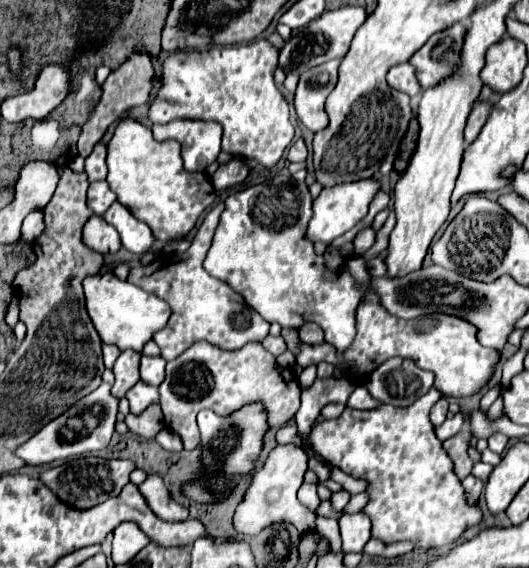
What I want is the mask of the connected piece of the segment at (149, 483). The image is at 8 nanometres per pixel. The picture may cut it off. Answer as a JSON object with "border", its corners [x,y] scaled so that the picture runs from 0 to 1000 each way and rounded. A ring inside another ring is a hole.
{"border":[[[282,835],[278,845],[263,856],[263,866],[274,873],[282,894],[304,912],[304,915],[319,915],[319,919],[331,919],[331,915],[350,915],[357,912],[357,901],[350,891],[335,887],[327,877],[323,877],[323,866],[319,859],[312,856],[308,842],[301,835]]]}

